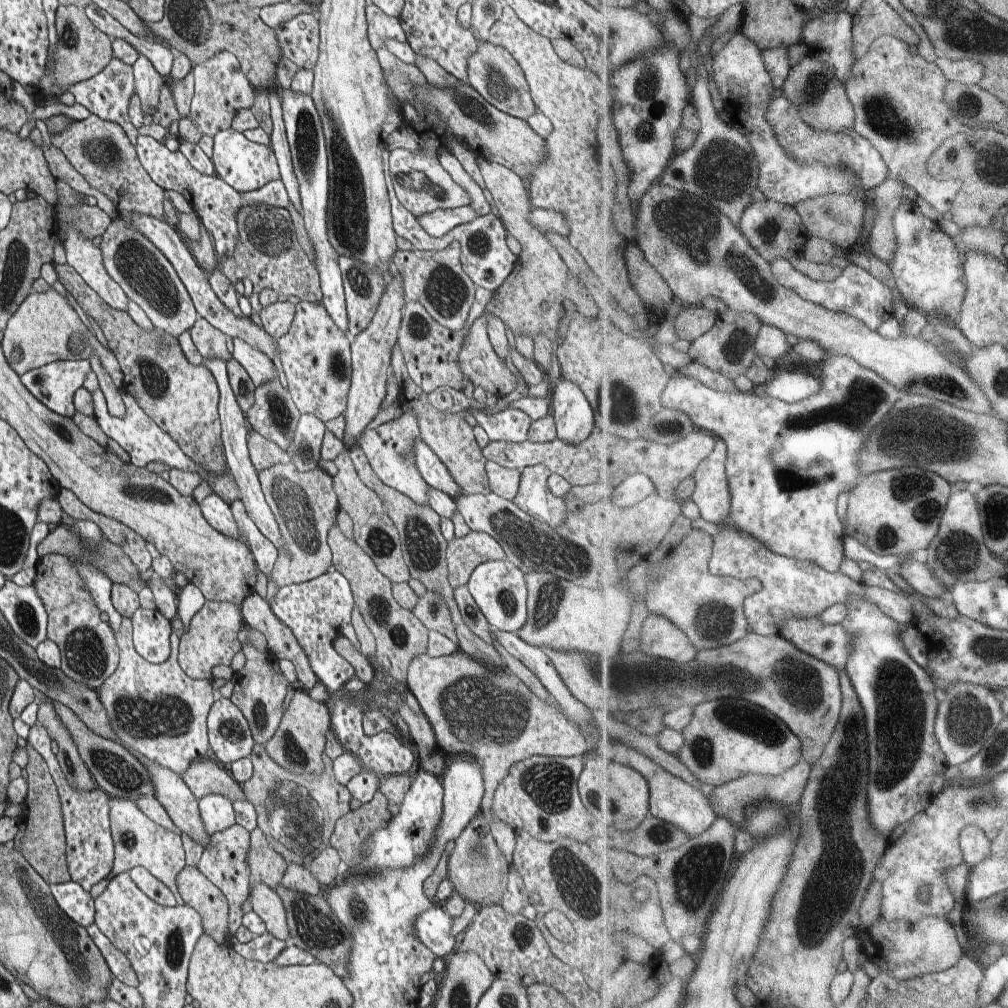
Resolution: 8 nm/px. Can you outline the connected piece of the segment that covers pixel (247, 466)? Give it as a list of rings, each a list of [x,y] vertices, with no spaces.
[[[206,358],[206,360],[203,360],[203,364],[212,372],[219,389],[218,412],[221,424],[221,441],[223,442],[227,469],[235,479],[239,489],[239,499],[242,500],[248,517],[258,526],[258,530],[262,532],[262,535],[266,536],[276,546],[276,550],[280,555],[284,554],[286,552],[286,542],[282,538],[282,532],[280,532],[275,515],[271,512],[270,506],[265,500],[265,493],[261,490],[259,474],[256,468],[254,468],[254,464],[250,461],[247,444],[247,438],[250,436],[250,428],[248,427],[245,414],[240,410],[236,396],[232,392],[227,374],[227,362],[220,360],[220,358]]]

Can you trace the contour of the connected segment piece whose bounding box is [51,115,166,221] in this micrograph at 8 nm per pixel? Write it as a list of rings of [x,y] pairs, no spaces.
[[[91,115],[81,122],[74,121],[59,134],[51,134],[52,146],[58,148],[70,165],[95,190],[100,190],[114,204],[119,217],[150,214],[166,221],[163,208],[165,190],[156,185],[140,164],[135,146],[120,124]]]

